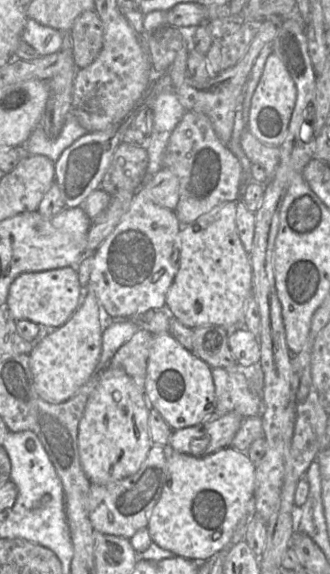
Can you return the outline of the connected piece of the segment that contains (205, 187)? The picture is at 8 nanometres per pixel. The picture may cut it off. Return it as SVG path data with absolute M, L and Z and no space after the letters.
M185 112L169 138L162 166L178 178L179 201L174 211L182 225L194 222L225 202L241 200L242 166L229 147L220 141L210 119L202 113Z

